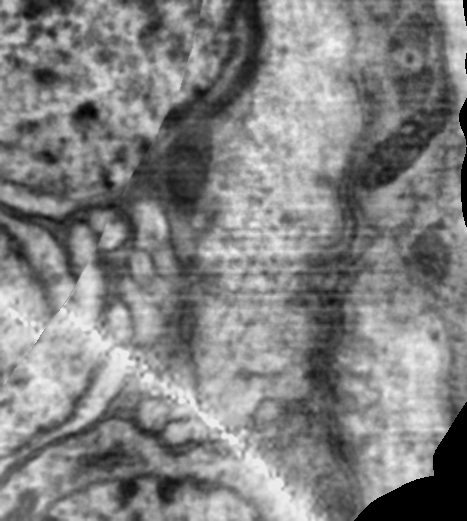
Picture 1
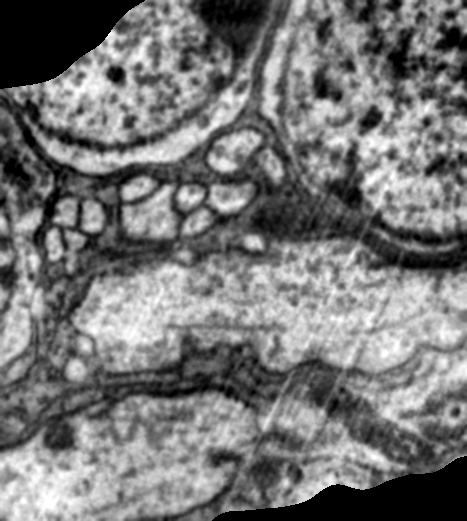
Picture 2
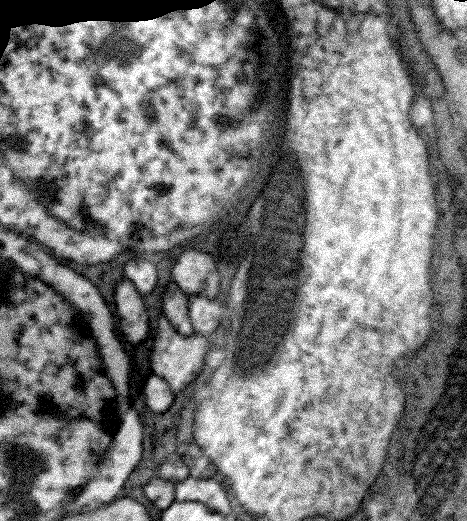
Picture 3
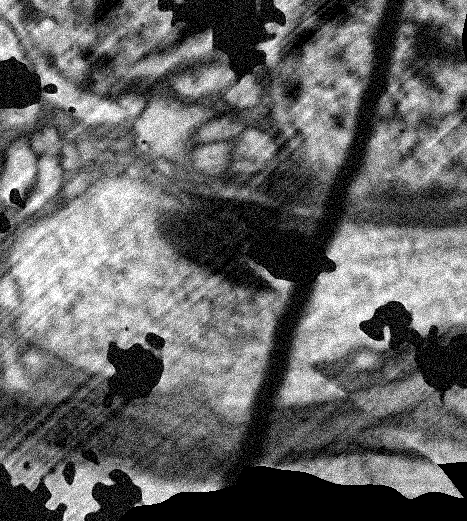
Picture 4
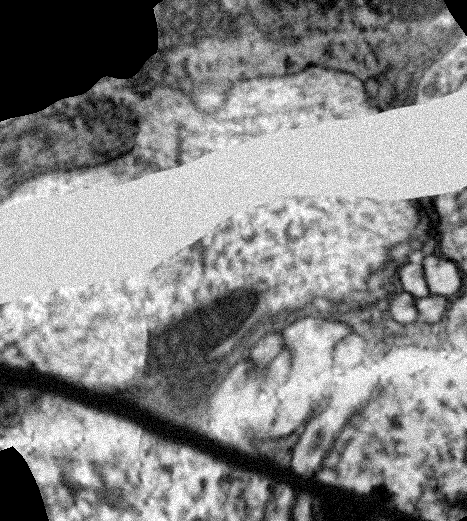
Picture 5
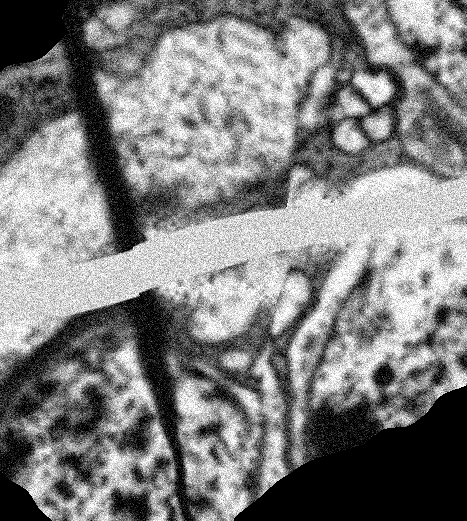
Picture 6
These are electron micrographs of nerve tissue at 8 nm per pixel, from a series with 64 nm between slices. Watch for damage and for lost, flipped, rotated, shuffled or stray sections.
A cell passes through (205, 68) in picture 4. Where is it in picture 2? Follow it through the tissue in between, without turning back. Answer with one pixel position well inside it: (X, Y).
(229, 152)

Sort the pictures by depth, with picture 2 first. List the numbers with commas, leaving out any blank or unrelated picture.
2, 1, 6, 5, 3, 4

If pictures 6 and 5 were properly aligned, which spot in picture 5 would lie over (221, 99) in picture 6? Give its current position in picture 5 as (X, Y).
(308, 212)

